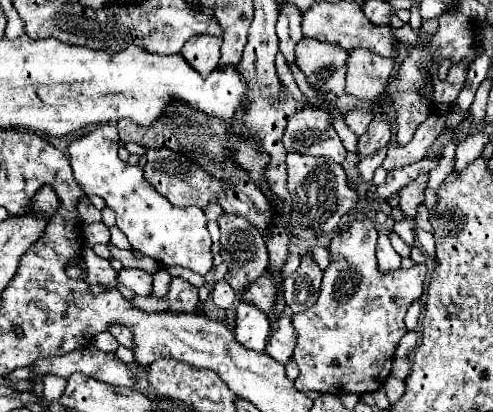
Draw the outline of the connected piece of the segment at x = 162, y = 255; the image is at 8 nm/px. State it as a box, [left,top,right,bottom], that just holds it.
[69,123,213,275]

